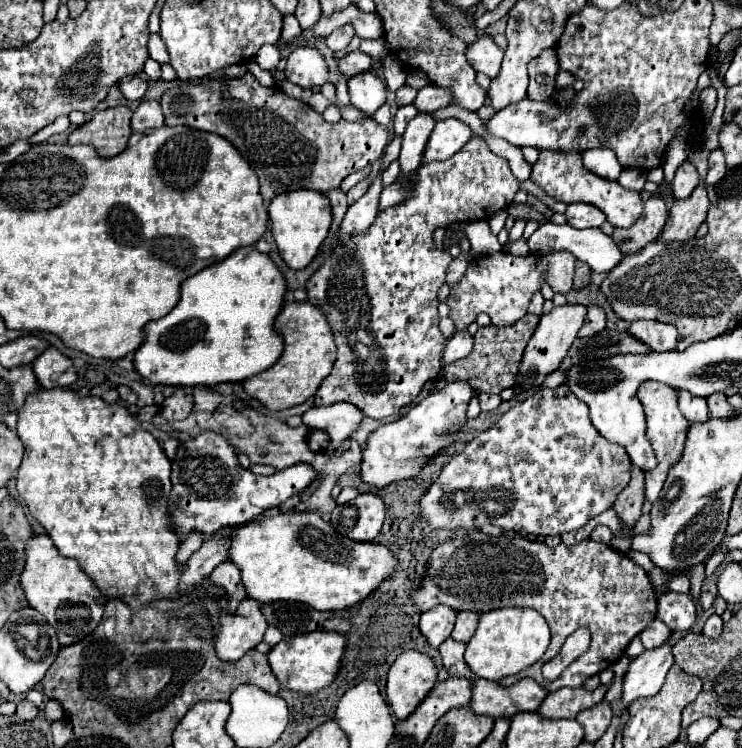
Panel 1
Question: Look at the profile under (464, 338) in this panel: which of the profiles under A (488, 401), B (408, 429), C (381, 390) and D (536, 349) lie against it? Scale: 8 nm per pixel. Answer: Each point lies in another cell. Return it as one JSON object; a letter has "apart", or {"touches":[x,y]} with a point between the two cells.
{"A":"apart","B":"apart","C":{"touches":[442,352]},"D":"apart"}

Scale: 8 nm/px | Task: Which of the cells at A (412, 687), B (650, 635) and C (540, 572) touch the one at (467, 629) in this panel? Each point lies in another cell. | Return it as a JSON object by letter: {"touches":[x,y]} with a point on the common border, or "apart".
{"A":"apart","B":"apart","C":{"touches":[469,610]}}

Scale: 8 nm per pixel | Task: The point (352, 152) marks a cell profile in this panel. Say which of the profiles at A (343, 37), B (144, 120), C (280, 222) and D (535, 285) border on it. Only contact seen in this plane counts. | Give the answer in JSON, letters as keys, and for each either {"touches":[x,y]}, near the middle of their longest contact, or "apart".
{"A":"apart","B":{"touches":[162,112]},"C":{"touches":[297,190]},"D":"apart"}

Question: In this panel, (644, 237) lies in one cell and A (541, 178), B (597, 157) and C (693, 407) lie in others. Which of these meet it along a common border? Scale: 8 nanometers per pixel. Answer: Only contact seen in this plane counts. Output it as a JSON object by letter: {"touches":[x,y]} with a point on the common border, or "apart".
{"A":{"touches":[634,221]},"B":"apart","C":"apart"}

